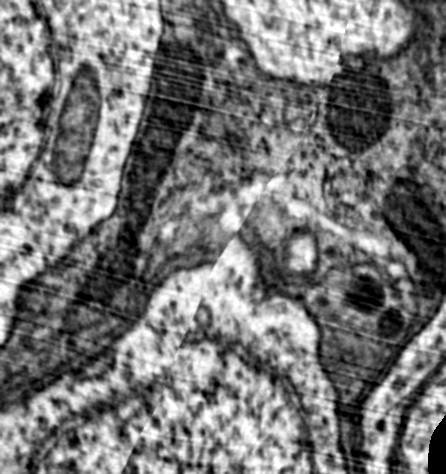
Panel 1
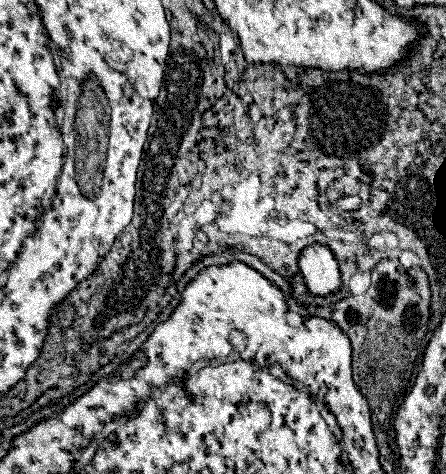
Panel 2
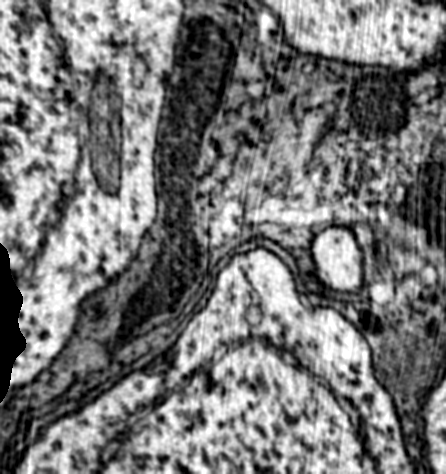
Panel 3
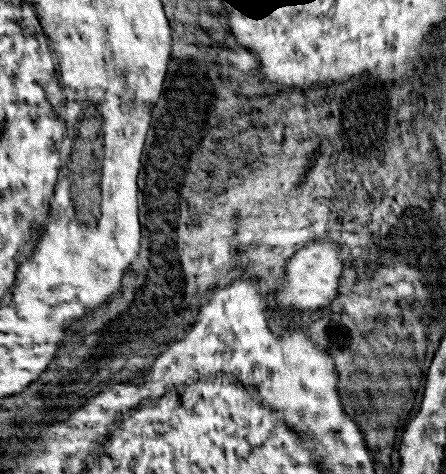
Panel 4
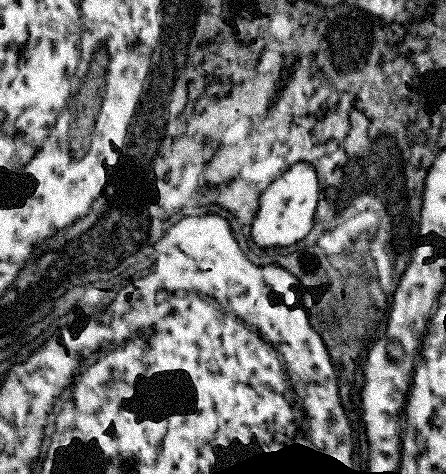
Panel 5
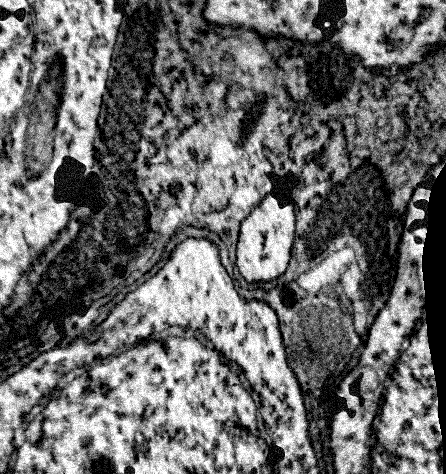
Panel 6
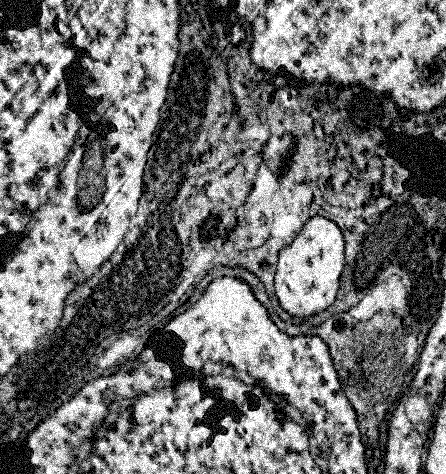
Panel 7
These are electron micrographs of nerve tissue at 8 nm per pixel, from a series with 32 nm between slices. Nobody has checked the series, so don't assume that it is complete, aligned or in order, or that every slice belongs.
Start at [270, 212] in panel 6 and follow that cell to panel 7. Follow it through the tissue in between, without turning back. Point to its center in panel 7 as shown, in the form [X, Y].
[307, 282]

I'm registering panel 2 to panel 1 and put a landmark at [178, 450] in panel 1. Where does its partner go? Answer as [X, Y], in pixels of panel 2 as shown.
[211, 461]

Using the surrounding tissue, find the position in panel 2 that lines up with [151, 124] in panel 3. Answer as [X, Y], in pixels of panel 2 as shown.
[137, 140]

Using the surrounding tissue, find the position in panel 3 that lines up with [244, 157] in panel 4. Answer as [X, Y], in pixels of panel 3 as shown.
[251, 134]

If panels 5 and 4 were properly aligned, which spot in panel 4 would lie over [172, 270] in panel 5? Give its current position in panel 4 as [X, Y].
[205, 356]

